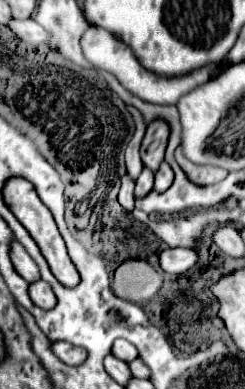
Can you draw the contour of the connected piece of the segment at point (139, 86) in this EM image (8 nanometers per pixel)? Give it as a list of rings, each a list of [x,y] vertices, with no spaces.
[[[94,25],[88,27],[88,31],[82,37],[82,51],[94,69],[102,69],[102,71],[112,73],[128,91],[132,91],[140,99],[150,101],[150,103],[162,103],[162,105],[174,105],[184,93],[190,93],[196,85],[202,85],[208,79],[212,79],[214,69],[216,69],[216,65],[204,65],[204,67],[194,69],[194,71],[180,75],[180,77],[164,77],[164,75],[152,73],[140,65],[140,61],[136,59],[136,55],[132,53],[132,49],[124,41],[114,37],[110,31],[94,27]]]

